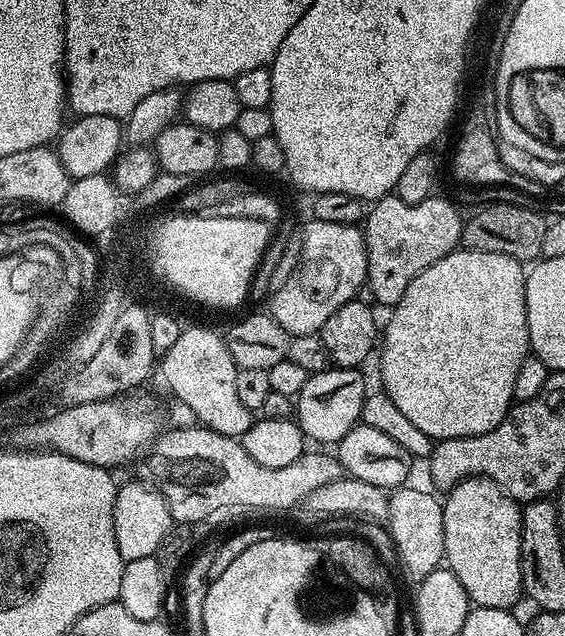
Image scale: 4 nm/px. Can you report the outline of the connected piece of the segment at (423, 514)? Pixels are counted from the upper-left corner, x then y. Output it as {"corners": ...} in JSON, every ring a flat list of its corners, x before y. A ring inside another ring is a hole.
{"corners":[[400,486,387,497,389,510,385,527,390,532,395,546,397,564,403,567,403,576,418,586,422,580,429,578,433,570,437,570,445,560,445,522,443,521,443,505,440,497,435,497,434,491,426,492,423,488]]}

